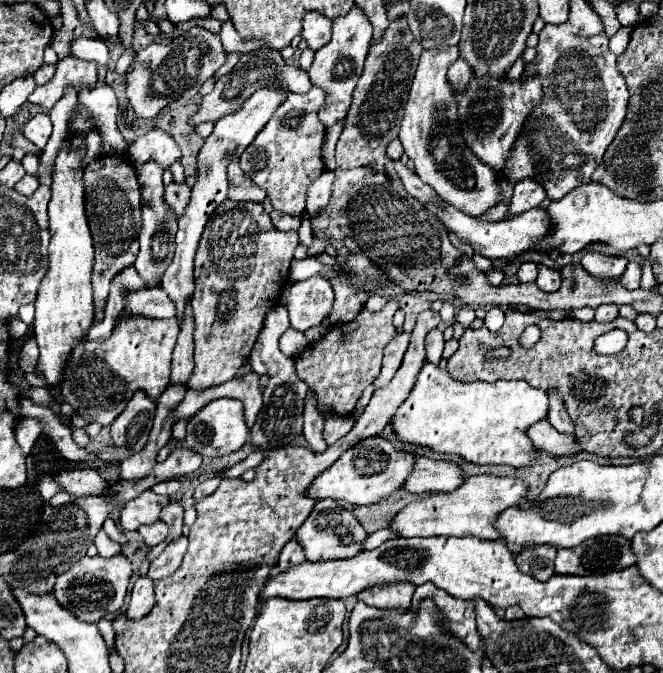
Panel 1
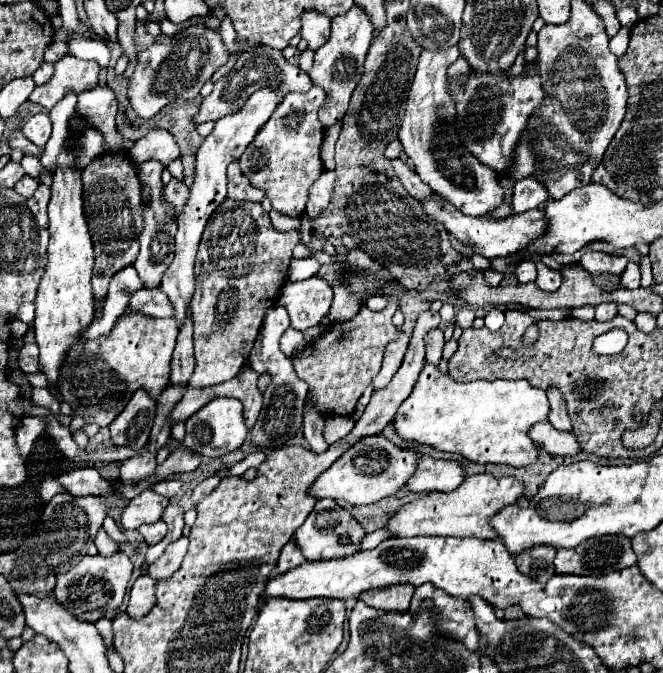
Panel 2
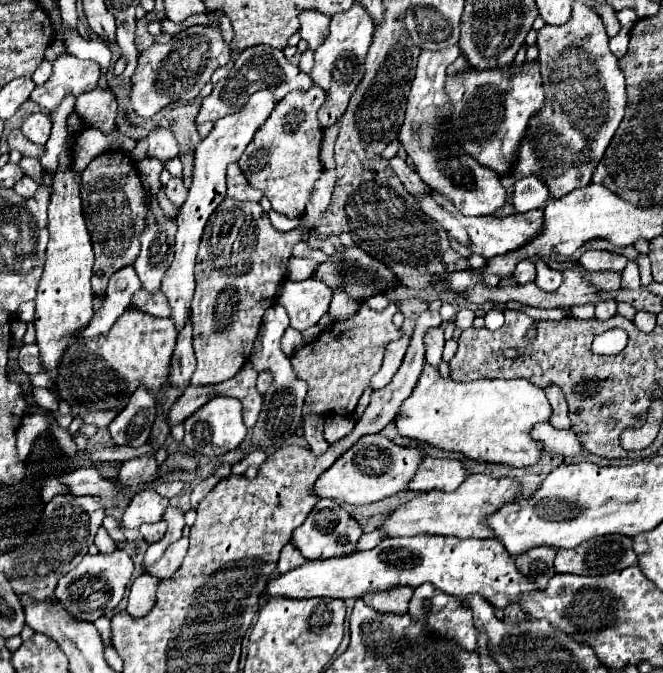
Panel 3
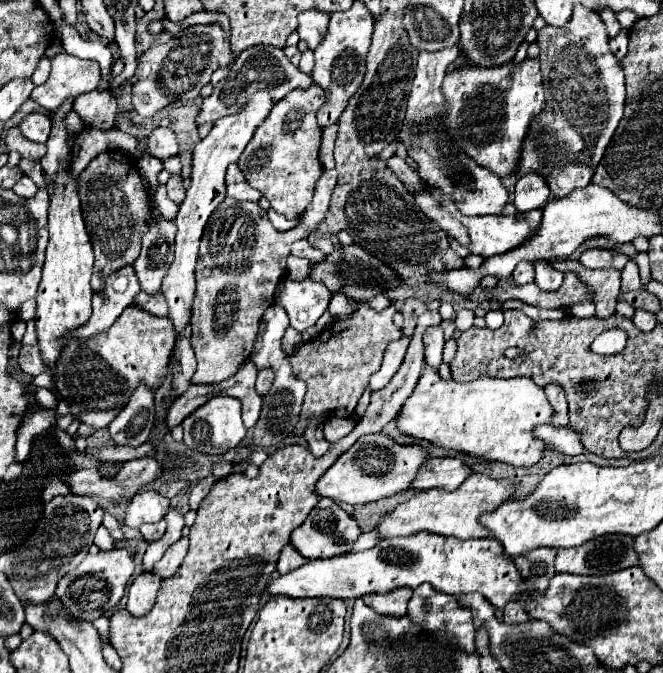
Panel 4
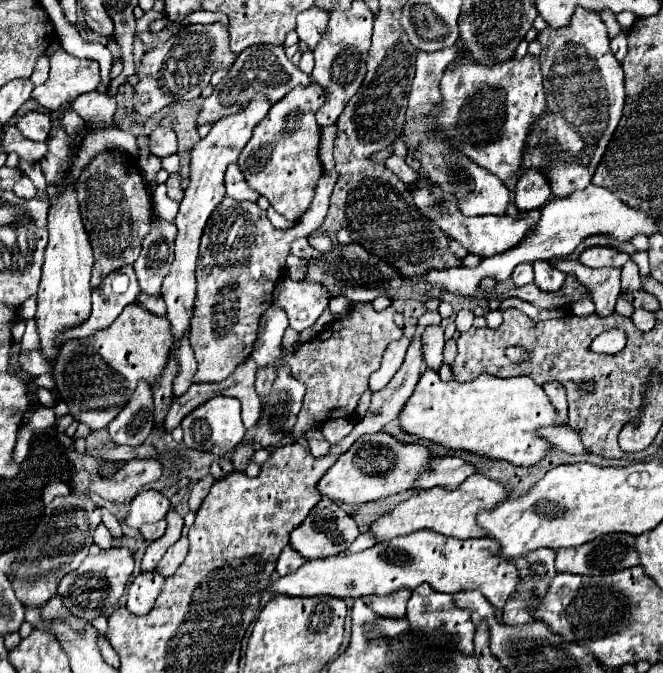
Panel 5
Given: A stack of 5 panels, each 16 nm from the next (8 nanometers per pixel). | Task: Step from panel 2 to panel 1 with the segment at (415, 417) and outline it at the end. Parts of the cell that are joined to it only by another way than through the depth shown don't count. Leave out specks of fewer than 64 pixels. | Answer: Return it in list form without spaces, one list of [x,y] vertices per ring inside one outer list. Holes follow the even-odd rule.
[[[426,362],[410,396],[402,402],[390,424],[404,442],[458,454],[474,464],[508,464],[520,468],[532,464],[538,454],[538,448],[528,440],[528,428],[546,418],[546,392],[532,388],[526,380],[458,382],[448,372]]]

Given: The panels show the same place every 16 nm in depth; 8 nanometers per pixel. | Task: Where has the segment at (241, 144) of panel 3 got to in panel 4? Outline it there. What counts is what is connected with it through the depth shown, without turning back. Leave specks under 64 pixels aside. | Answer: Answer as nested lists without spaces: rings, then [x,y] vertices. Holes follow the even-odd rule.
[[[258,92],[244,106],[244,110],[240,110],[238,114],[232,114],[232,116],[224,116],[218,122],[214,122],[214,128],[210,130],[210,134],[206,138],[202,138],[196,144],[196,148],[192,150],[190,186],[186,190],[184,202],[180,204],[180,212],[176,216],[176,220],[174,220],[174,224],[178,226],[176,258],[174,258],[170,270],[168,270],[168,276],[164,276],[164,284],[162,284],[162,294],[164,294],[168,310],[170,310],[168,312],[168,320],[172,320],[176,338],[190,324],[192,302],[194,302],[194,294],[196,294],[194,268],[196,268],[196,258],[198,258],[198,244],[200,244],[200,238],[202,238],[202,232],[204,232],[204,226],[206,226],[210,214],[214,212],[214,208],[226,196],[226,186],[224,186],[226,168],[228,168],[230,162],[238,162],[240,150],[244,150],[244,146],[248,144],[256,124],[260,124],[260,120],[264,120],[268,116],[272,106],[274,106],[274,102],[270,100],[268,92]]]

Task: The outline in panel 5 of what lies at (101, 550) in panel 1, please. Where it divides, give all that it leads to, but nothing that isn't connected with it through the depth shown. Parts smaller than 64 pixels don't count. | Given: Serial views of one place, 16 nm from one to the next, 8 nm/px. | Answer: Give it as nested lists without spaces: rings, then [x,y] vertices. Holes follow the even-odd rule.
[[[100,524],[100,526],[96,528],[96,532],[94,532],[94,544],[98,544],[98,546],[104,550],[104,548],[110,548],[110,540],[112,540],[110,530],[108,530],[104,524]]]

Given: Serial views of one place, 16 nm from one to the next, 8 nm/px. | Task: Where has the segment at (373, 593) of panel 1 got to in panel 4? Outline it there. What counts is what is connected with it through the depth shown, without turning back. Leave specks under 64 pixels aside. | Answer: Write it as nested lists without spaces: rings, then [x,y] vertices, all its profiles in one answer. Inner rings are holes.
[[[398,588],[396,592],[390,592],[388,596],[364,596],[362,600],[378,614],[382,616],[404,616],[406,614],[406,604],[412,596],[410,588]]]

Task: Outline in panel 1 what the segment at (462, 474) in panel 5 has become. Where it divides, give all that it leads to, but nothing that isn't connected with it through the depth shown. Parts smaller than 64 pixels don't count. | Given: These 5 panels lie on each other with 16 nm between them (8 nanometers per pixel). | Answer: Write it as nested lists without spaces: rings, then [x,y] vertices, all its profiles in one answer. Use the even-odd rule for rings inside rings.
[[[422,456],[416,460],[416,468],[406,480],[404,488],[412,494],[426,492],[452,492],[464,482],[462,468],[456,462],[432,460]]]

